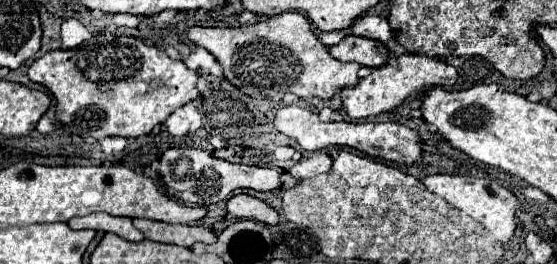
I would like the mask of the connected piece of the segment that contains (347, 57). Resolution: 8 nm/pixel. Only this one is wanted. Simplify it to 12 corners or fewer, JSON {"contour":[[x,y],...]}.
{"contour":[[349,35],[329,53],[373,69],[385,65],[383,43]]}

